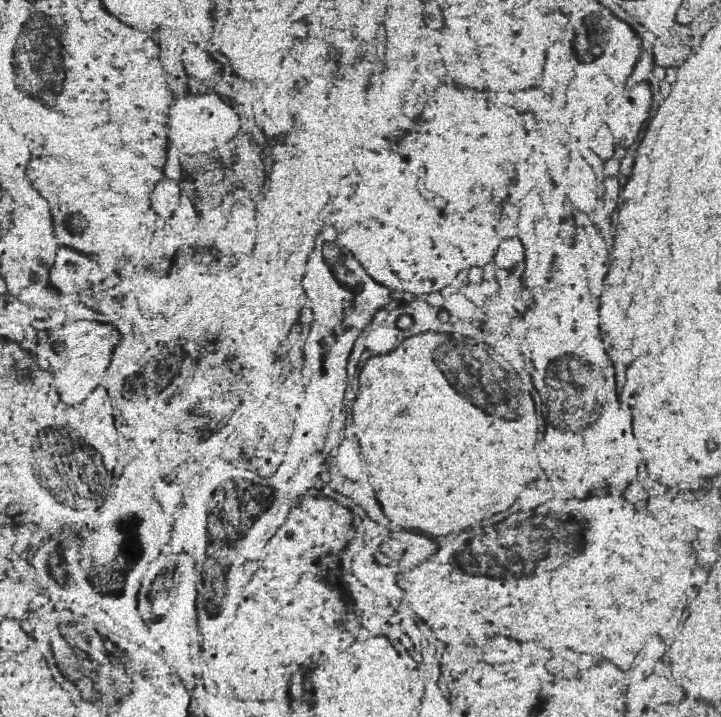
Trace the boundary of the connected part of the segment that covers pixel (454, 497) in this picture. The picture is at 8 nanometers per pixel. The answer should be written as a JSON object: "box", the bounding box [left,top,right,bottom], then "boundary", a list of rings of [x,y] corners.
{"box":[354,332,540,538],"boundary":[[[444,332],[444,334],[418,334],[406,340],[402,346],[398,346],[394,352],[384,356],[374,356],[364,370],[364,384],[360,388],[360,396],[354,402],[354,426],[356,426],[356,438],[362,446],[362,452],[366,456],[368,468],[370,468],[370,480],[376,488],[376,496],[380,500],[380,506],[388,520],[394,526],[400,526],[404,530],[422,532],[432,538],[450,538],[458,534],[460,530],[486,520],[488,516],[500,514],[510,510],[524,488],[528,488],[532,482],[538,480],[540,472],[540,458],[536,452],[536,440],[538,440],[538,416],[534,410],[534,404],[530,398],[522,396],[518,374],[514,374],[512,366],[506,362],[502,354],[498,354],[492,346],[482,344],[474,338],[456,334],[456,332]]]}

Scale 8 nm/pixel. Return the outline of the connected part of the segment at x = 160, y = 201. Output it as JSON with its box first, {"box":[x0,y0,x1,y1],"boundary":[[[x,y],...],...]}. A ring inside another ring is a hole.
{"box":[150,180,178,218],"boundary":[[[162,180],[156,184],[152,196],[150,196],[150,210],[162,218],[170,216],[178,208],[178,186],[176,182]]]}

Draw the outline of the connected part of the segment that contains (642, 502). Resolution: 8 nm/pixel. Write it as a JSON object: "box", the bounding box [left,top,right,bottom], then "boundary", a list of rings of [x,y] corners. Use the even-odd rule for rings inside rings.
{"box":[622,482,648,508],"boundary":[[[632,482],[628,484],[624,490],[622,490],[626,502],[634,508],[644,508],[646,506],[646,500],[648,500],[648,494],[644,492],[644,488],[638,484],[638,482]]]}

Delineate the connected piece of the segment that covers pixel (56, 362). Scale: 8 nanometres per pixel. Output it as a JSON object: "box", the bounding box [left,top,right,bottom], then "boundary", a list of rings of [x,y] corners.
{"box":[48,320,118,404],"boundary":[[[76,320],[66,324],[60,330],[50,332],[50,342],[48,342],[48,350],[50,350],[50,370],[56,376],[56,388],[60,398],[66,404],[78,404],[82,402],[90,392],[94,392],[100,382],[102,376],[110,364],[112,358],[112,348],[118,340],[118,332],[112,330],[112,326],[102,320]]]}

